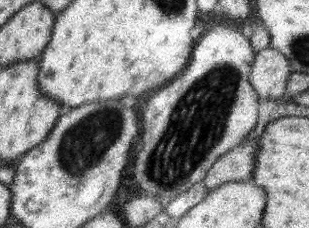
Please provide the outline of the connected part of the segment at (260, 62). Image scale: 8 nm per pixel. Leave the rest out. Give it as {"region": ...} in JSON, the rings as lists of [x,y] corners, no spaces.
{"region":[[[268,46],[255,53],[249,81],[260,99],[281,99],[288,94],[287,78],[292,72],[287,58],[278,50]]]}

